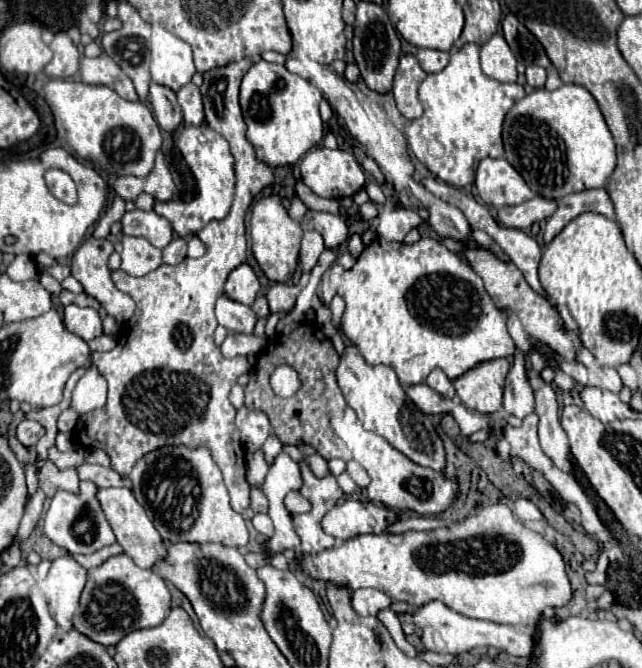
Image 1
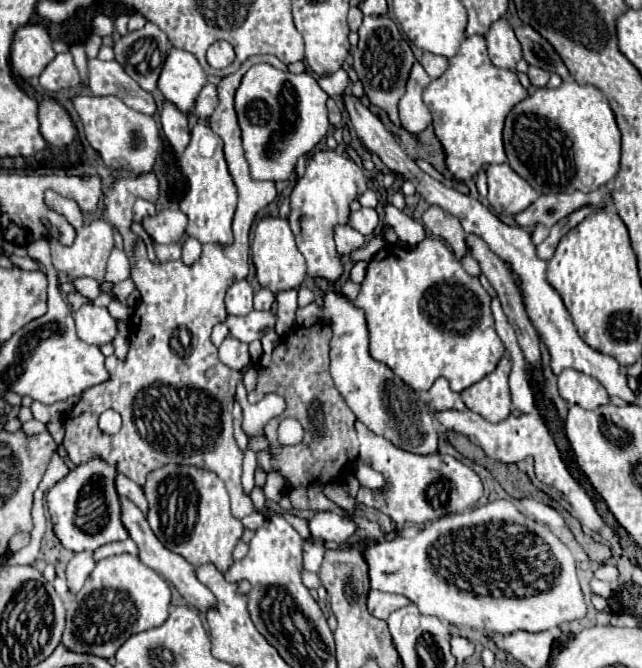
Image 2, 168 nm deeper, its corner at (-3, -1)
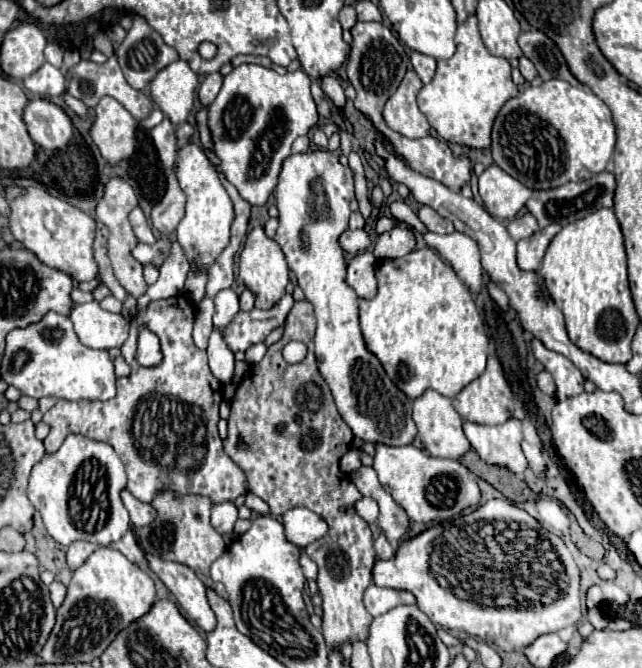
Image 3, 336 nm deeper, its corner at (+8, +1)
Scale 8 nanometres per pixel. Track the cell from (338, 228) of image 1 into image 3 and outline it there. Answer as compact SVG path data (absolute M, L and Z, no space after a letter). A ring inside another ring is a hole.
M348 229L346 233L340 235L340 245L342 245L344 251L356 255L356 253L370 247L370 235L368 235L366 229L356 229L356 231Z

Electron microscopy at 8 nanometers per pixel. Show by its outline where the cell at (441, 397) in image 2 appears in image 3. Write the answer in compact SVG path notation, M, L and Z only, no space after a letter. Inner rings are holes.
M428 389L424 395L414 399L412 407L412 419L418 427L418 439L422 441L422 451L428 453L428 457L444 457L444 459L462 459L470 449L470 441L464 435L462 429L462 417L452 407L452 401L432 389Z

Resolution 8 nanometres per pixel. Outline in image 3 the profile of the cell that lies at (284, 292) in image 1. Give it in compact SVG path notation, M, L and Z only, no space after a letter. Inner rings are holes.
M265 342L253 345L245 352L246 361L252 365L257 364L263 359L266 351L267 346Z

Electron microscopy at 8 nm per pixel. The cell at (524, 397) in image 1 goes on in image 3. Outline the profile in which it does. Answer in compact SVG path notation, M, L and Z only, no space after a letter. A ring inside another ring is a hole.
M424 233L424 241L428 247L436 249L442 259L446 259L456 275L472 289L480 291L482 287L482 267L480 267L480 251L474 239L464 233L450 233L450 235L436 235Z

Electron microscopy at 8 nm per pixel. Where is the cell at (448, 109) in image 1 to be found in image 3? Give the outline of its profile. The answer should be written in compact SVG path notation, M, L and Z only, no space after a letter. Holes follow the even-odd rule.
M474 15L458 25L456 43L456 53L450 59L438 61L434 79L418 93L418 107L442 139L474 149L490 147L492 123L502 105L518 95L518 87L510 77L508 59L496 57L484 47Z

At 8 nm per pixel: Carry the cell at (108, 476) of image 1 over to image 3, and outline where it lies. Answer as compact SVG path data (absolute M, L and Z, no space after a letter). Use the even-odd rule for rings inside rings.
M122 491L122 501L130 513L130 521L134 527L144 527L150 525L156 517L156 509L152 509L152 505L138 501L136 497L130 495L130 491Z

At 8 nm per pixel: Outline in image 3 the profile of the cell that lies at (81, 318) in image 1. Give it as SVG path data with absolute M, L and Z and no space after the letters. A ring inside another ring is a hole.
M98 301L74 305L70 319L80 341L90 349L122 347L128 339L130 321L120 313L104 311Z

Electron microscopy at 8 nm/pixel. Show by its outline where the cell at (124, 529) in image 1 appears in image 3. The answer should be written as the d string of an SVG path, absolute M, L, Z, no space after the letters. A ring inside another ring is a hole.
M146 553L150 569L162 579L162 583L176 595L178 605L184 609L184 613L206 633L210 633L216 627L216 617L208 605L206 597L206 585L196 577L192 569L186 565L164 561L158 557L152 557Z

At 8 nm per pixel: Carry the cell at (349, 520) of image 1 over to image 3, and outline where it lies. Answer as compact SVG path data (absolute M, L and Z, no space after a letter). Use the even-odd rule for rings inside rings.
M304 507L288 509L282 515L282 525L284 525L286 539L292 545L302 547L302 549L308 547L312 541L324 537L328 531L326 521L320 515L312 513L310 509L304 509Z

